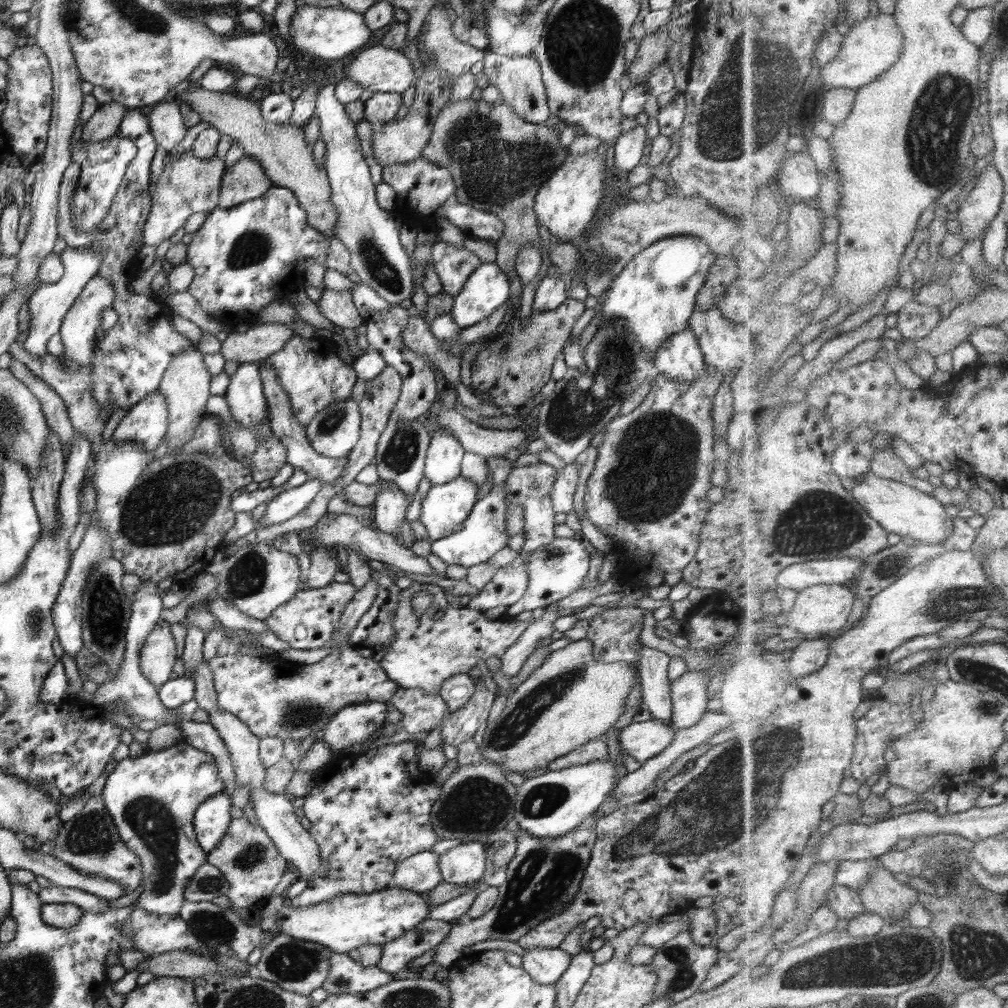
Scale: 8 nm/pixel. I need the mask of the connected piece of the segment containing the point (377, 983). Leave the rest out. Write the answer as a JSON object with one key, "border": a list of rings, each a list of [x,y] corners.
{"border":[[[333,952],[329,958],[330,970],[323,986],[331,995],[358,994],[386,986],[394,975],[377,966],[362,966],[348,956],[348,953]]]}

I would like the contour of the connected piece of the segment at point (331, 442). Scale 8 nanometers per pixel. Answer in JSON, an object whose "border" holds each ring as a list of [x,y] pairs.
{"border":[[[356,400],[332,404],[305,426],[310,446],[322,456],[342,458],[360,438],[361,413]]]}

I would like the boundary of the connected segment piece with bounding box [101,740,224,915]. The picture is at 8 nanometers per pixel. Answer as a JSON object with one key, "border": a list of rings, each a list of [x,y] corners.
{"border":[[[182,740],[165,750],[147,750],[138,758],[128,757],[116,764],[102,790],[104,809],[116,826],[122,842],[141,860],[142,894],[134,903],[154,914],[179,915],[184,899],[186,882],[196,874],[197,868],[207,859],[193,828],[194,813],[202,802],[224,793],[224,782],[218,778],[217,761],[212,754],[202,752]]]}

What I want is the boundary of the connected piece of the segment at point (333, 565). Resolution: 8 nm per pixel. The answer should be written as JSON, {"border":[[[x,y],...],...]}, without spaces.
{"border":[[[317,546],[309,558],[311,559],[310,573],[305,580],[307,583],[303,585],[304,589],[323,587],[334,581],[334,574],[341,569],[335,551],[329,551],[324,546]]]}

